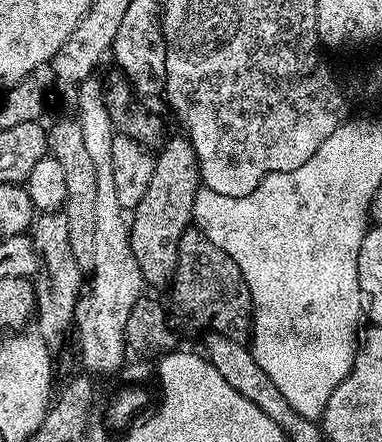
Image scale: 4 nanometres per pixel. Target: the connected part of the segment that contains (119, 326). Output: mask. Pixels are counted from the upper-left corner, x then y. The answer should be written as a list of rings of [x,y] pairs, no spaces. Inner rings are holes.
[[[93,75],[88,77],[79,85],[79,87],[75,90],[76,93],[76,113],[74,113],[75,120],[80,122],[80,126],[82,127],[82,139],[86,142],[87,151],[94,162],[94,172],[98,178],[98,188],[96,197],[94,198],[94,211],[96,213],[96,233],[94,235],[94,267],[90,271],[90,289],[92,285],[92,294],[87,294],[86,297],[86,309],[88,305],[88,313],[84,314],[84,312],[79,316],[78,319],[78,333],[80,329],[80,357],[84,360],[84,365],[89,374],[97,375],[96,373],[112,373],[116,368],[119,367],[120,364],[123,366],[125,364],[124,361],[124,353],[126,354],[126,342],[124,339],[124,332],[126,331],[126,319],[130,319],[130,311],[134,308],[134,303],[138,303],[138,299],[145,292],[146,282],[144,280],[144,276],[142,275],[142,271],[138,267],[138,259],[134,259],[134,251],[132,250],[132,244],[130,243],[130,235],[132,234],[132,223],[130,220],[129,210],[124,209],[122,207],[122,202],[118,200],[118,190],[114,188],[114,139],[118,136],[118,131],[114,127],[114,123],[110,119],[110,111],[106,111],[106,95],[104,94],[104,83],[103,80],[99,76]]]

